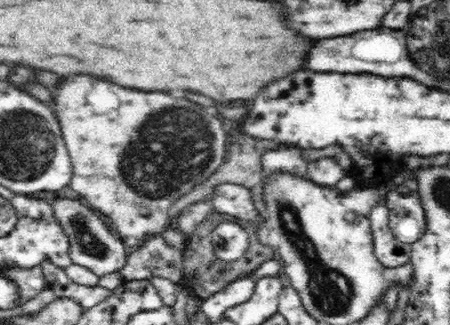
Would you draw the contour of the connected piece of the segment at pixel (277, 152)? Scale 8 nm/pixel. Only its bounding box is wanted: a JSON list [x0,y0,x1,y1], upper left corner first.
[261,143,309,179]

